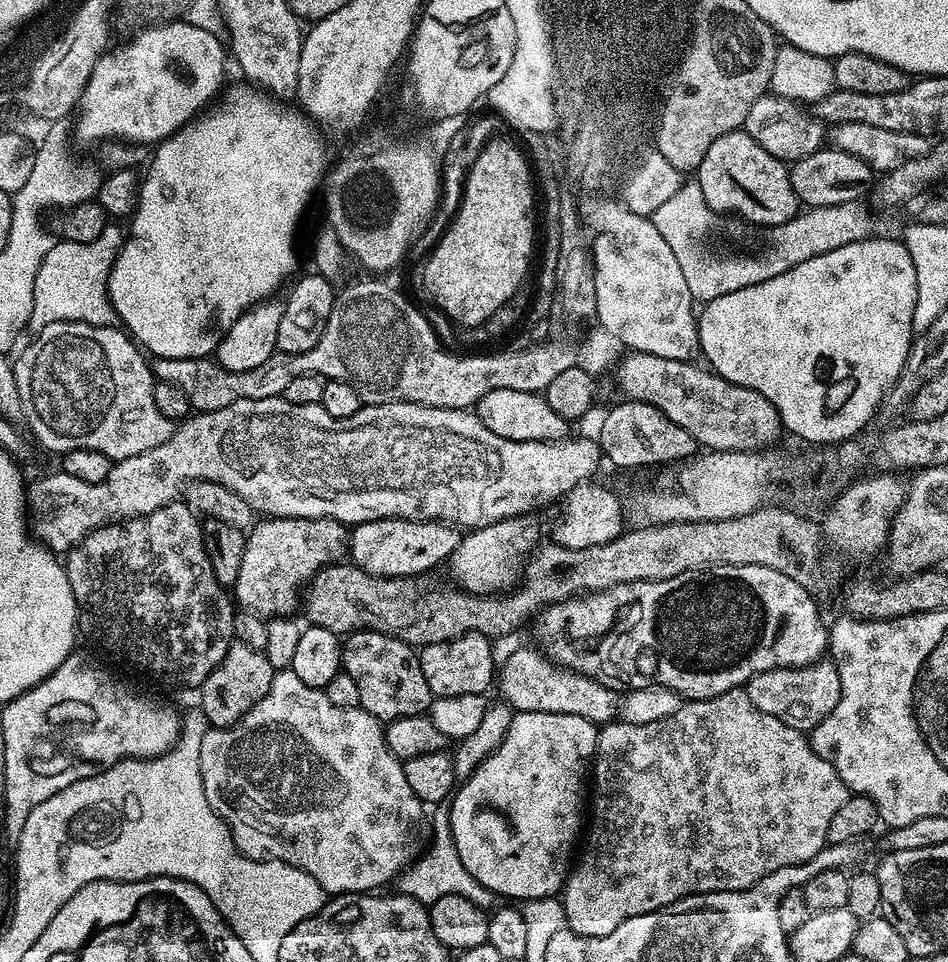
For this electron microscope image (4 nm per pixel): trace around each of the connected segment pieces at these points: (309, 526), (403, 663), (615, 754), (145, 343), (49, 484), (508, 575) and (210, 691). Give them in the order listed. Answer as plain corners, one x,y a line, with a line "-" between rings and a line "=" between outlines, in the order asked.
274,516
260,518
252,524
244,542
244,553
238,566
238,576
234,585
234,600
241,609
256,612
259,616
271,618
274,616
292,616
297,611
302,589
321,568
333,563
345,555
349,529
336,520
318,518
294,518
293,516
=
372,626
356,631
349,631
343,637
342,670
358,685
360,707
381,722
425,715
434,697
430,686
426,686
426,674
422,674
417,649
384,632
377,632
=
743,687
732,688
726,694
718,694
714,698
688,700
681,703
677,712
670,714
670,718
662,718
658,722
613,722
603,725
596,737
596,755
590,772
593,777
596,775
592,833
588,836
588,849
585,850
580,865
578,860
562,889
567,927
580,936
605,936
630,918
650,914
687,896
696,896
699,892
743,892
774,870
782,870
782,866
806,863
826,846
830,822
850,795
850,789
842,782
834,766
830,766
826,758
813,750
811,739
794,726
786,726
786,722
782,722
774,714
762,714
762,710
758,710
758,706
750,702
=
241,82
242,84
236,84
225,87
222,95
205,111
203,114
195,117
191,122
179,128
173,136
169,136
168,139
159,141
155,145
154,151
156,153
152,156
152,165
148,168
148,177
143,177
140,186
140,198
136,201
136,211
132,213
130,217
130,223
132,223
132,236
131,232
125,235
123,244
120,245
120,253
116,255
116,261
112,263
112,268
108,271
108,301
112,304
112,309
116,311
116,319
126,329
127,335
131,336
133,341
141,349
147,350
153,357
156,358
208,358
213,355
218,346
218,342
224,336
226,330
230,330
232,323
242,315
243,312
249,311
252,305
260,303
262,300
269,299
273,295
272,292
292,271
296,268
296,248
292,243
296,240
296,227
300,224
300,219
304,216
304,211
308,208
308,203
312,200
312,195
316,191
321,191
322,185
326,180
326,164
324,168
324,144
320,141
320,136
316,133
317,125
313,123
311,119
303,111
295,110
292,108
283,108
283,103
277,102
268,92
261,90
253,83
=
134,454
125,460
113,463
110,474
102,482
82,482
63,470
56,470
49,476
40,476
26,488
26,508
30,513
30,528
41,544
57,554
67,553
80,543
82,537
102,524
119,521
120,516
143,517
164,504
173,503
178,493
172,489
176,470
180,464
168,462
164,470
162,454
=
532,514
512,516
485,528
473,528
461,535
460,545
446,561
446,568
452,571
452,576
456,579
453,580
455,587
462,588
473,596
503,594
519,585
526,568
526,554
535,552
541,540
540,524
=
239,642
229,643
226,654
198,689
198,707
214,728
229,728
244,716
254,702
263,698
270,688
274,670
263,652

